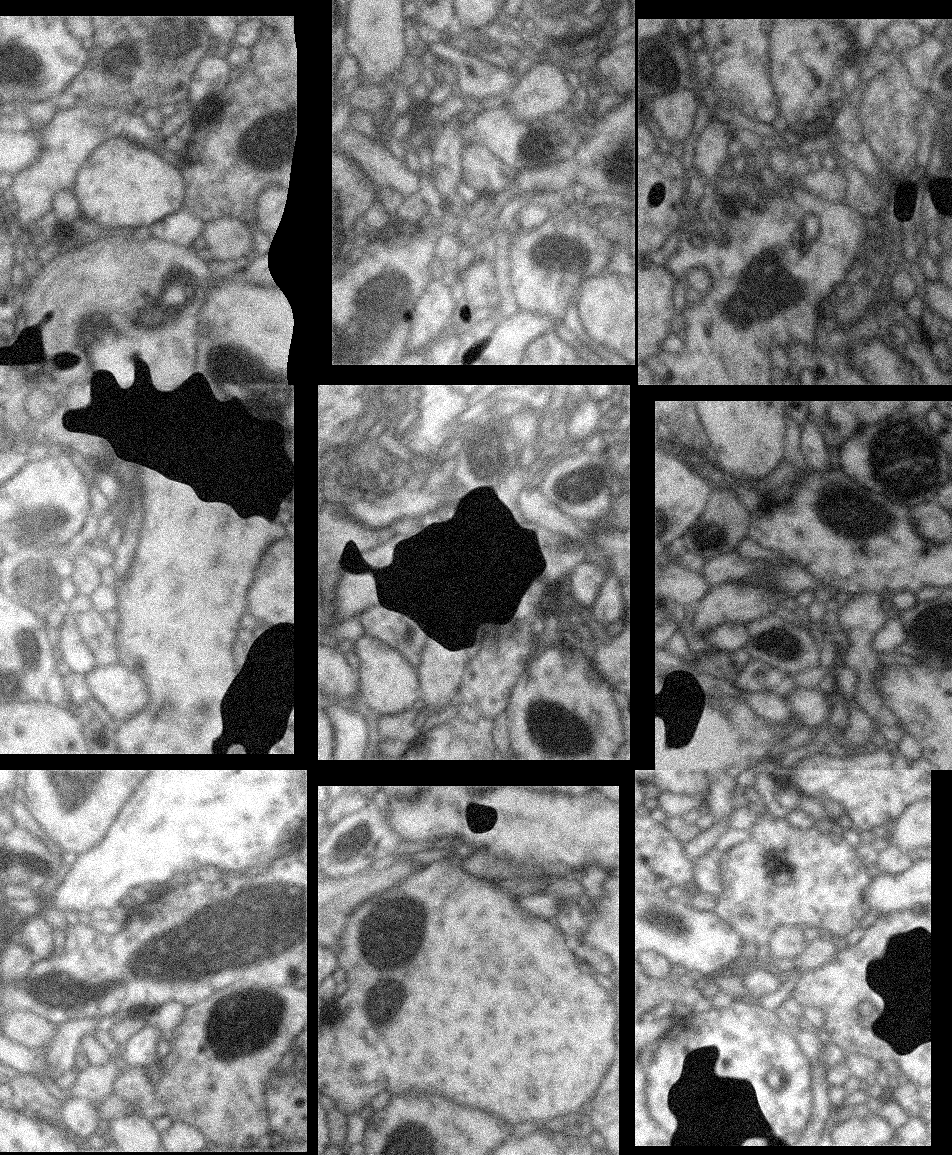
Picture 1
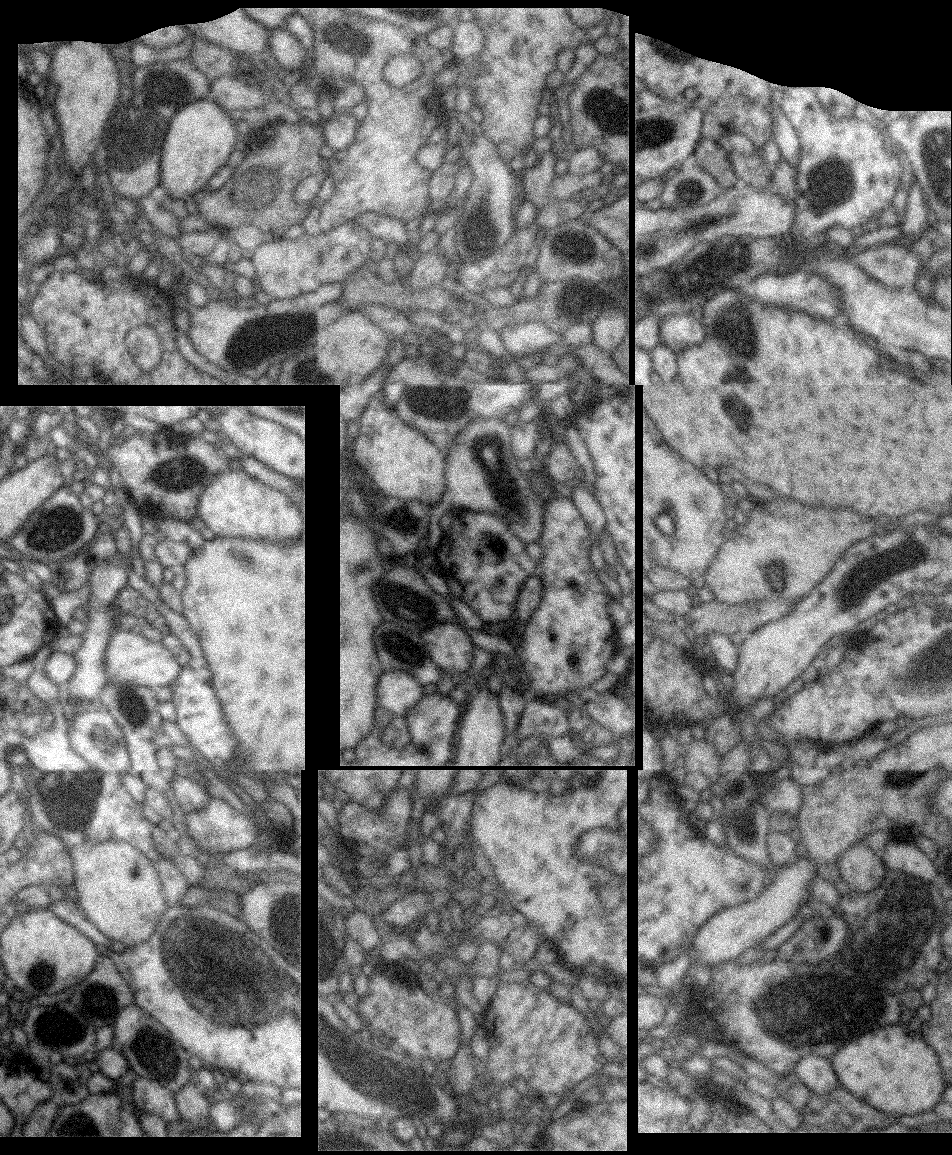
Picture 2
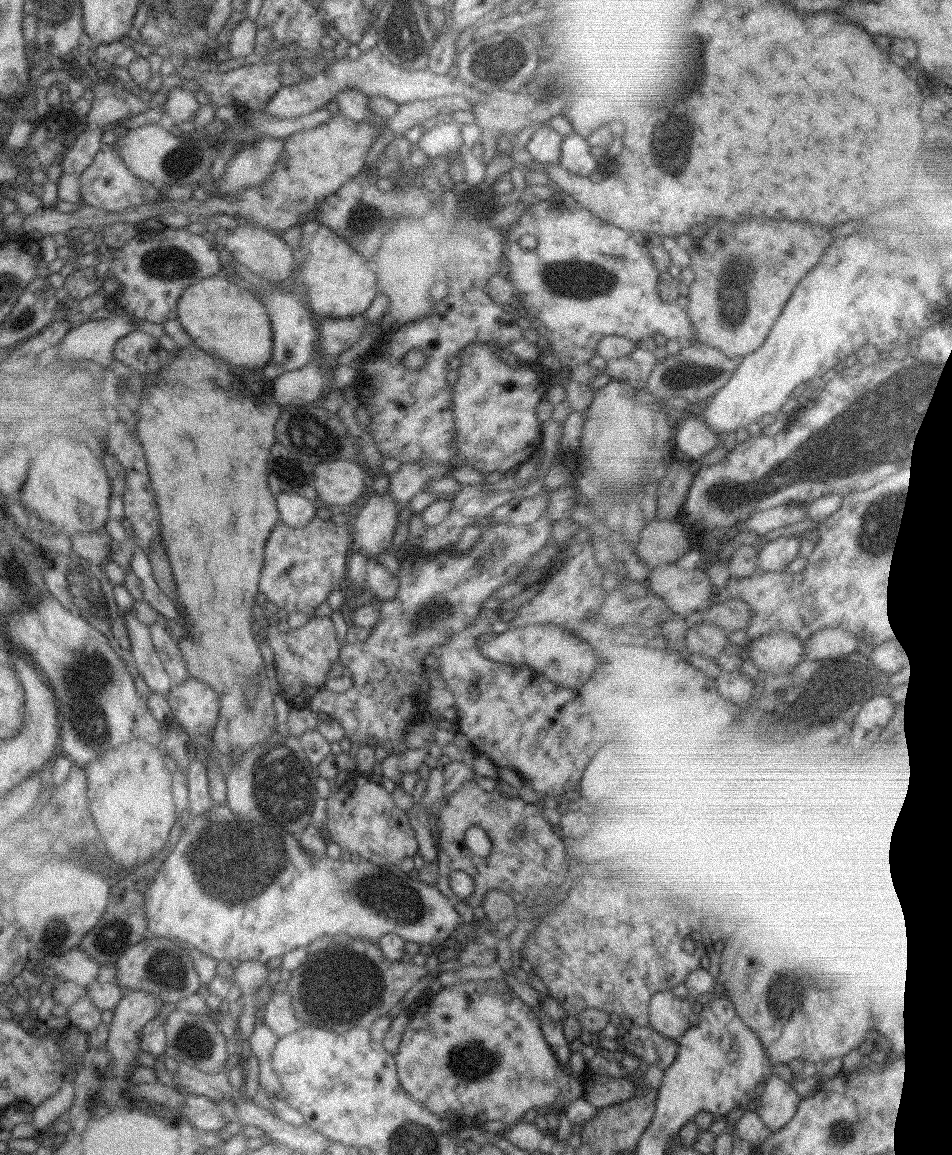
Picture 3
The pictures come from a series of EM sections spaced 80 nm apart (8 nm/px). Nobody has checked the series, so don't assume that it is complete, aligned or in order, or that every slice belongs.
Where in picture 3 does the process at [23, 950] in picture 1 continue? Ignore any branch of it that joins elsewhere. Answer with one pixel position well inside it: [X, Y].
[675, 483]

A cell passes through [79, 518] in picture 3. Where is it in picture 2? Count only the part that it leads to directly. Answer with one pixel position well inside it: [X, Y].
[134, 661]

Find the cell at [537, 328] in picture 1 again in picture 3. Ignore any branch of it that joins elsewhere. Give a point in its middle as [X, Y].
[93, 339]

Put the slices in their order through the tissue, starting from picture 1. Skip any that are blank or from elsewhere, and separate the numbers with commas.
1, 3, 2

